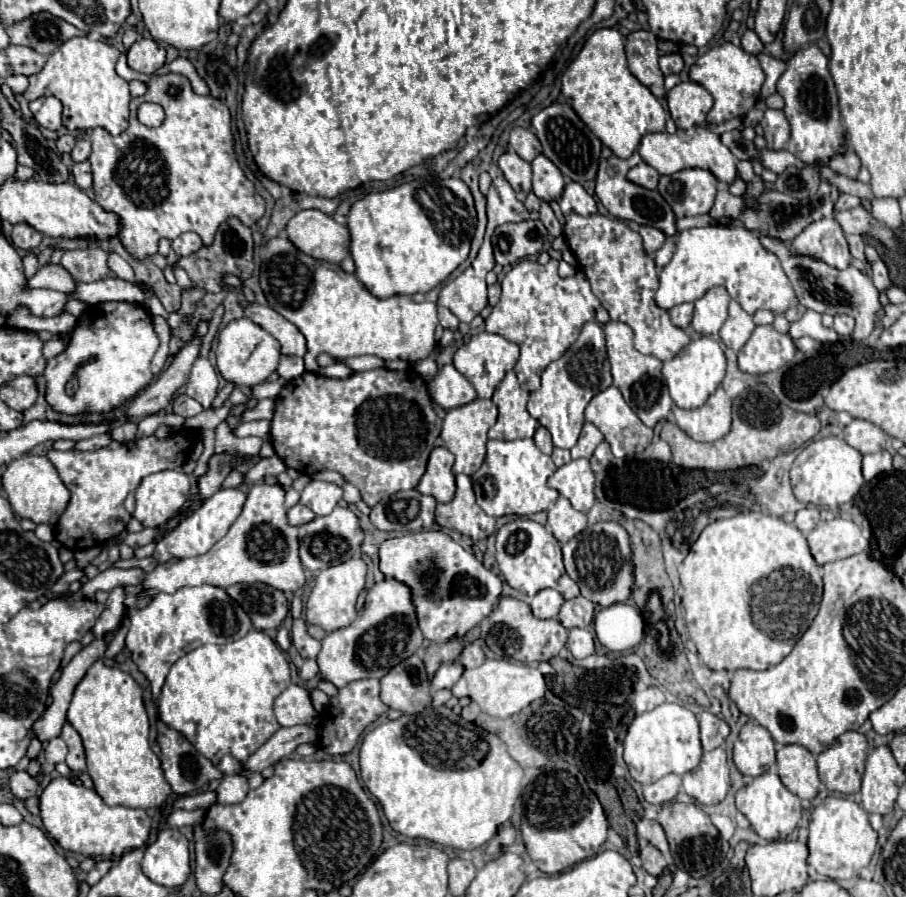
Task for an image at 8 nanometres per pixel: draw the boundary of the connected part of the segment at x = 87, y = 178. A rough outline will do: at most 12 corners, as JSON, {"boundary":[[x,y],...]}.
{"boundary":[[90,162],[72,166],[72,176],[82,190],[92,186]]}

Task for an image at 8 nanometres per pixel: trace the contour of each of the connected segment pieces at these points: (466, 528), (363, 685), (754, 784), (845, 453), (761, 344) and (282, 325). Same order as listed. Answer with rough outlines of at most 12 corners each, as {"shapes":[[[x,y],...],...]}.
{"shapes":[[[458,474],[454,500],[436,506],[436,522],[474,542],[496,530],[476,504],[470,476]],[[356,680],[330,698],[320,746],[348,754],[378,716],[380,680]],[[774,770],[736,792],[764,840],[786,838],[802,804]],[[812,440],[790,478],[800,502],[836,508],[864,484],[862,454]],[[756,326],[738,352],[738,366],[758,376],[796,354],[788,334]],[[250,304],[246,316],[282,344],[284,354],[304,356],[306,338],[270,306]]]}

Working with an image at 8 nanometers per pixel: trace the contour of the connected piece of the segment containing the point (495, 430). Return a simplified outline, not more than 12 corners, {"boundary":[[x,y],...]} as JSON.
{"boundary":[[508,372],[492,396],[488,438],[532,438],[528,392]]}

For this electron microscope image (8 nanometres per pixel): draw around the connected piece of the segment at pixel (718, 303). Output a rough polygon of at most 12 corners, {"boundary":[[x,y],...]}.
{"boundary":[[710,288],[694,304],[692,328],[716,336],[730,296]]}

